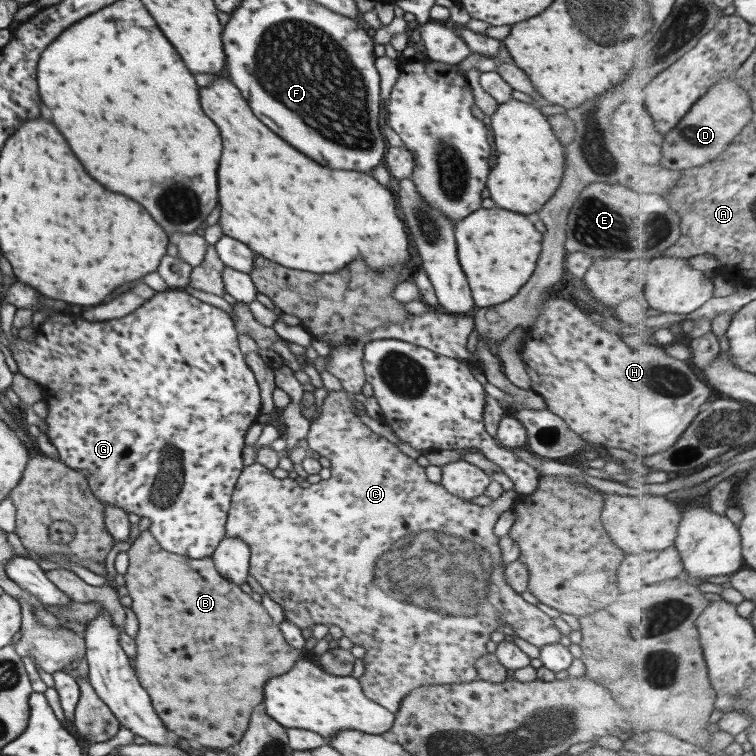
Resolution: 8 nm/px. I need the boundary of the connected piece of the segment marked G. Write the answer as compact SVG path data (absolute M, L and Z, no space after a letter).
M13 280L8 288L3 290L3 294L8 304L13 304L16 309L26 308L49 312L49 316L46 316L36 332L35 341L26 342L14 337L13 343L8 342L7 347L11 350L18 371L40 386L42 400L48 405L47 417L44 419L48 426L47 436L59 454L59 462L71 470L87 471L88 476L85 478L90 492L101 504L117 506L126 513L136 514L138 518L147 518L150 521L147 532L163 550L192 559L211 555L217 543L224 538L226 514L230 506L233 486L243 469L241 460L241 450L244 449L243 436L260 414L259 387L237 347L236 330L232 318L222 309L203 303L179 288L155 291L151 298L145 300L133 312L121 318L97 322L89 322L63 311L57 312L53 308L45 308L41 304L41 300L45 298L33 288L23 286L17 280Z

